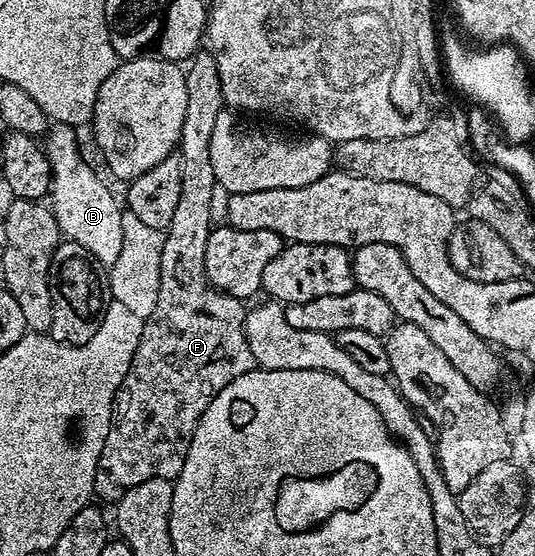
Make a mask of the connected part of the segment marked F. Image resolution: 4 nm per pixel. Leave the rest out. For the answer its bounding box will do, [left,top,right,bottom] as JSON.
[94,52,256,504]

